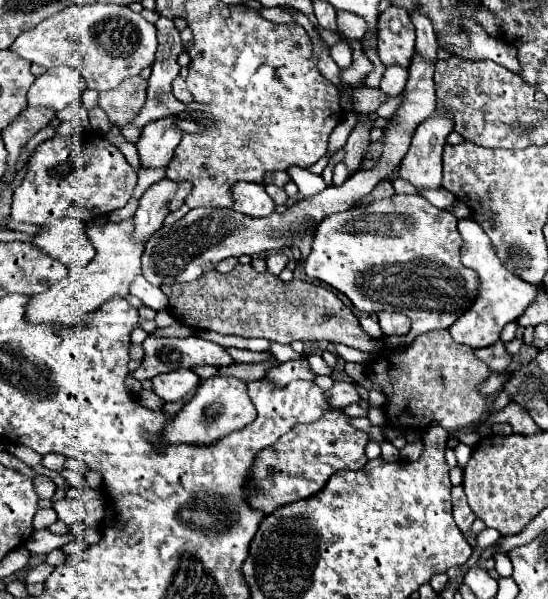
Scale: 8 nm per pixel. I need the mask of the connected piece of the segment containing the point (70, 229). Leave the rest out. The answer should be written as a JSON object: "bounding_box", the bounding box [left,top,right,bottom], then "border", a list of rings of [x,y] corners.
{"bounding_box":[32,217,96,267],"border":[[[74,217],[52,219],[44,223],[40,231],[34,235],[32,245],[48,257],[62,261],[62,265],[66,267],[84,267],[96,255],[96,249],[92,247],[86,235],[86,225]]]}

